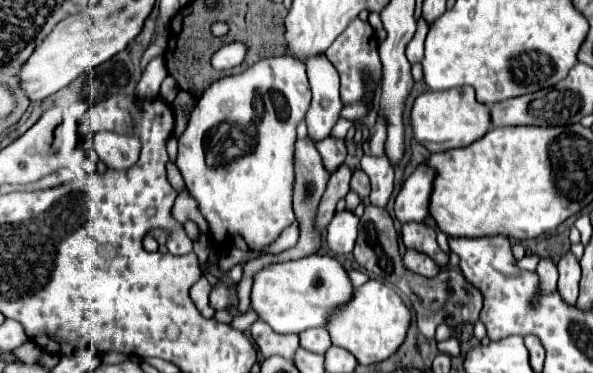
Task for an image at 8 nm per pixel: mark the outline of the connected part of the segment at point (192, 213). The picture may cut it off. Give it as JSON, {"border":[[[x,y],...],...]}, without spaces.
{"border":[[[183,192],[179,194],[179,198],[175,200],[175,206],[173,206],[173,216],[177,216],[179,222],[185,222],[185,220],[195,220],[201,224],[201,216],[199,216],[199,210],[197,210],[197,204],[195,200],[191,200],[189,192]]]}

